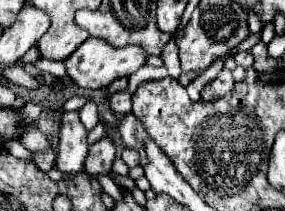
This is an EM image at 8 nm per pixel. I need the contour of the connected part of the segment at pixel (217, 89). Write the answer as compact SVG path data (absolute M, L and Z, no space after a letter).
M223 68L223 72L219 74L219 78L217 78L217 80L213 80L211 84L207 84L207 86L203 88L201 98L203 98L205 102L219 100L219 98L223 98L225 94L229 94L229 92L233 90L233 86L235 86L235 80L233 80L231 72L229 72L227 68Z

